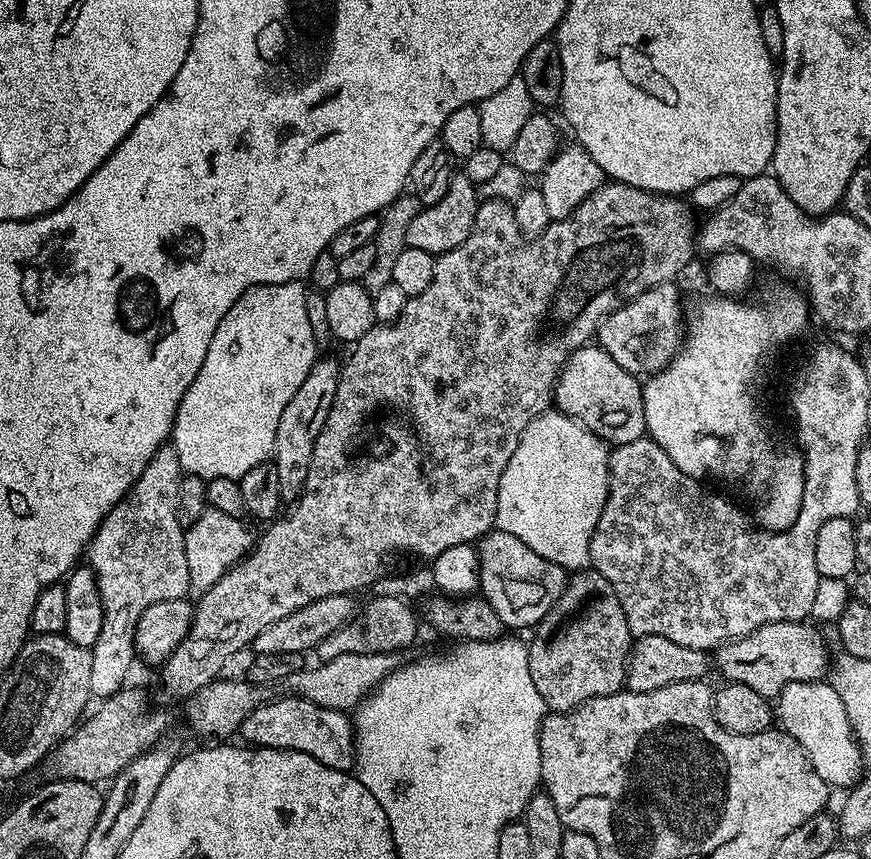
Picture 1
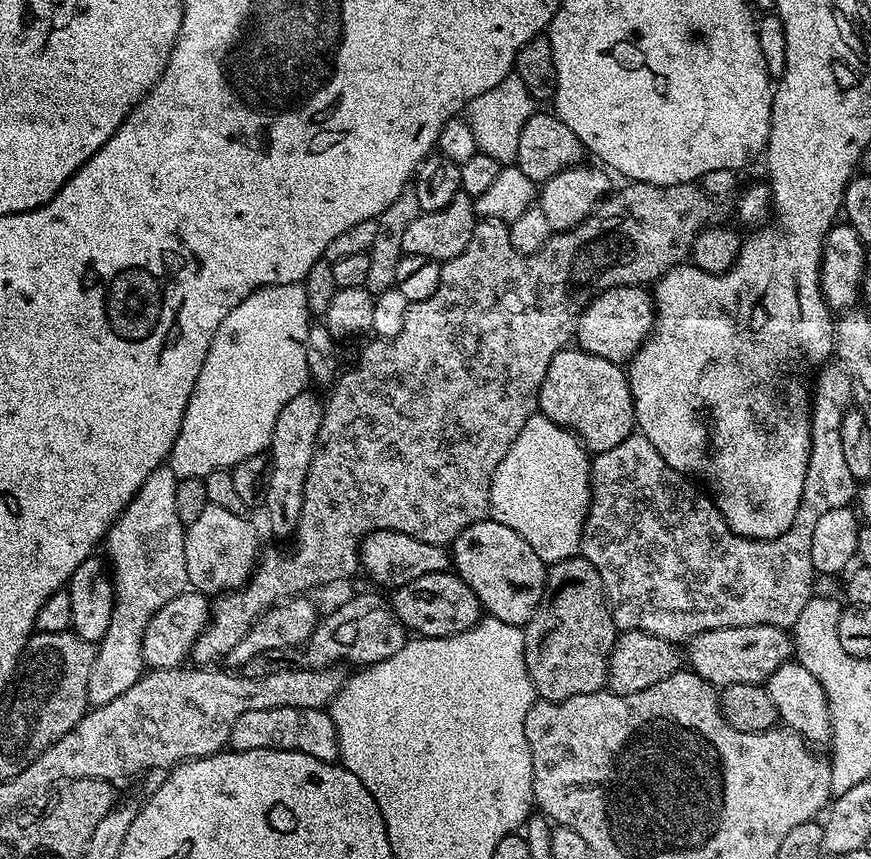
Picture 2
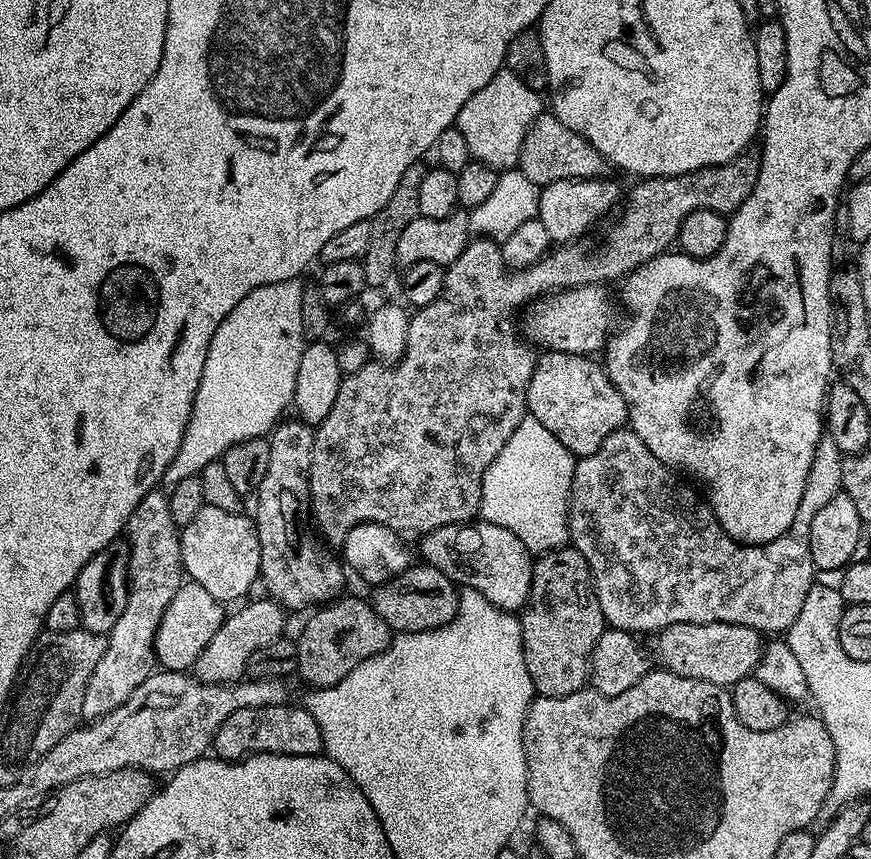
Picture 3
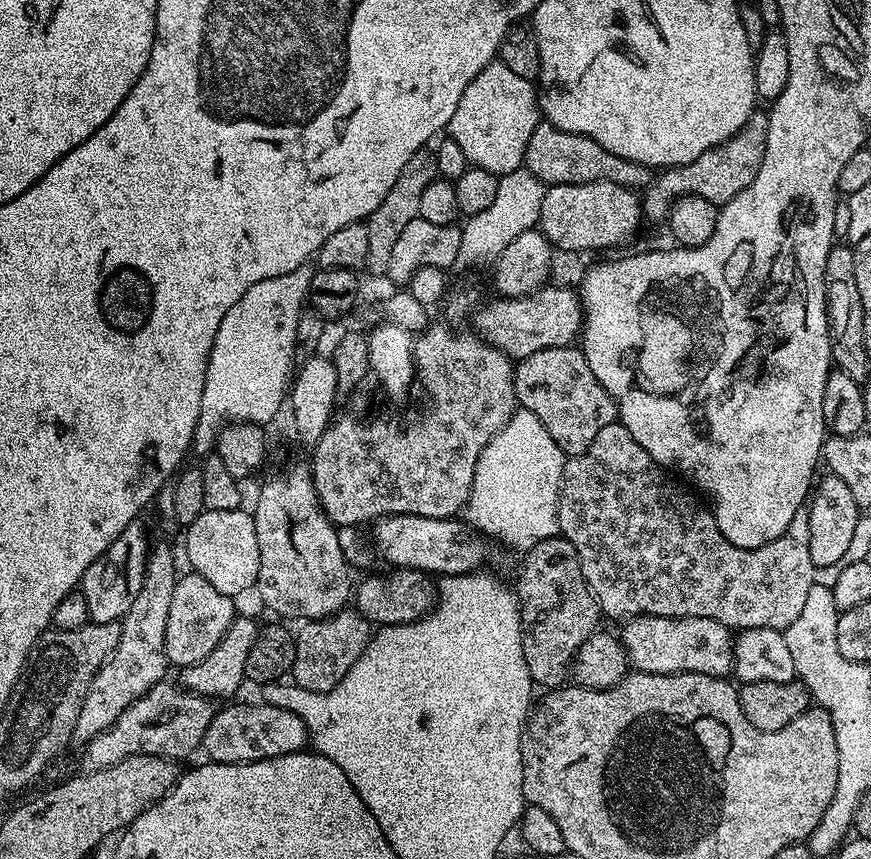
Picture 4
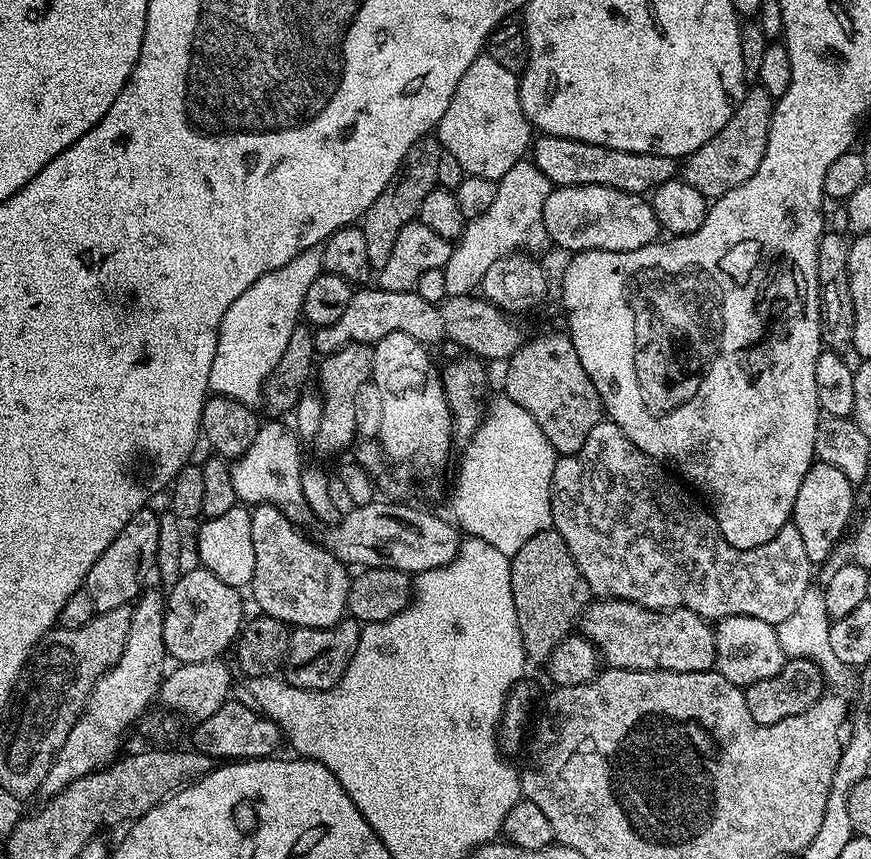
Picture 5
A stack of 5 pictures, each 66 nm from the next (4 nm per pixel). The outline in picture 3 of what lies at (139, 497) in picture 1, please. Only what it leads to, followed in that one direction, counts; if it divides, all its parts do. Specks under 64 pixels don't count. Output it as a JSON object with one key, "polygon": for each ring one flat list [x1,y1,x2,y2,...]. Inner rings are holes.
{"polygon":[[154,490,138,502,128,519,126,543,129,583,126,610,122,610,122,618,114,622,114,630,108,632,108,648,102,658,98,658,98,666,94,666,94,674,90,674,90,682,86,682,86,690,80,697,80,714,88,722,101,720,110,710,118,710,118,706,152,676,157,667,154,638,162,614,166,614,166,606,170,606,174,594,178,594,186,580,180,553,180,528,170,514,170,502,163,491]]}

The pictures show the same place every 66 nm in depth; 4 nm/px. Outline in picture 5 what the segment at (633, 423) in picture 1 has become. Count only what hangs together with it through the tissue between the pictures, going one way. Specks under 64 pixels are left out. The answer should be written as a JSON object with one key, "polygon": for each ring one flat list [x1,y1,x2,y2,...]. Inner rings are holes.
{"polygon":[[552,332,549,336,525,339,517,352,506,361,505,368,508,369,504,372,503,395,522,406,522,410,526,410,526,414,530,414,530,418,542,426,546,442,550,442,560,456,574,456,578,450,582,450,582,442,586,442,590,430,600,424,605,410,598,390,594,390,594,382,590,382,590,374,586,374,586,370,582,370,582,362,578,362,578,350,574,350,570,337]]}

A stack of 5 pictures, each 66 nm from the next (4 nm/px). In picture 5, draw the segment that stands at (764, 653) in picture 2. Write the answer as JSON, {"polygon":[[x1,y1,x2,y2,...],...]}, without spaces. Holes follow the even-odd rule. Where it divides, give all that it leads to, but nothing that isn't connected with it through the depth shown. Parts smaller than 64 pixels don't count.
{"polygon":[[596,598,584,609,582,632,596,645,596,651,608,668,635,672,706,672,716,662,713,625,694,610,661,610,629,600]]}

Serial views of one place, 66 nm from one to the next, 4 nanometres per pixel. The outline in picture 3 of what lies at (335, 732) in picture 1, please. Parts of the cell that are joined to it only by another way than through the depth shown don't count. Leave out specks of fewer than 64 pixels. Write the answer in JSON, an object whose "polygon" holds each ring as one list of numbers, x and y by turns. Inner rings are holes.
{"polygon":[[295,703,279,704,278,706,262,706,261,708,239,708,218,726,218,734,214,738,212,748,215,755,222,760,244,760,248,756,258,754,290,754,291,756,319,756,324,752,322,730,318,730,318,722,302,706]]}

